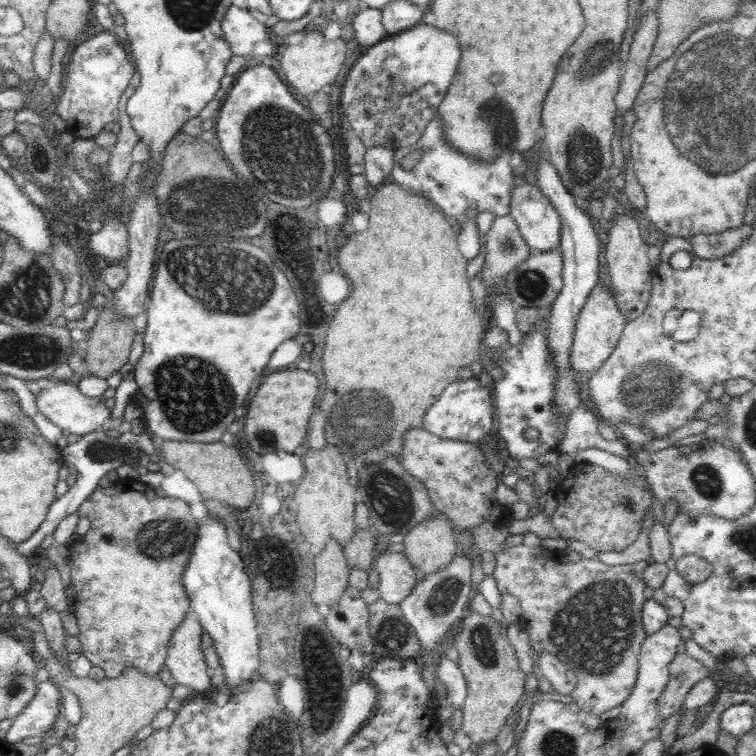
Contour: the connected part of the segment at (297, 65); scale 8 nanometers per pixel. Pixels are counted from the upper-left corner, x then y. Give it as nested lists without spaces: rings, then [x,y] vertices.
[[[314,29],[292,39],[291,43],[282,49],[280,68],[282,68],[286,82],[292,91],[298,92],[302,96],[309,96],[318,90],[322,90],[326,84],[332,85],[334,83],[338,72],[342,70],[346,50],[345,36],[335,40],[326,40],[320,31]]]

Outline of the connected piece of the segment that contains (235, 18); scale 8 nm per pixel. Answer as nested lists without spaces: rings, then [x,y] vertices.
[[[234,4],[226,10],[220,25],[233,56],[253,54],[258,42],[266,42],[270,38],[270,29],[264,23],[252,17],[246,8]]]

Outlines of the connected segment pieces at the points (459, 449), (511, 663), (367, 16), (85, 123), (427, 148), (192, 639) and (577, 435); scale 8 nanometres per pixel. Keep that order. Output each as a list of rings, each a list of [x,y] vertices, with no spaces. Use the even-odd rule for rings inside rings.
[[[420,428],[408,430],[404,434],[404,441],[404,450],[398,456],[400,464],[406,472],[420,479],[436,510],[443,513],[453,525],[458,526],[462,531],[468,531],[478,528],[484,522],[492,522],[504,528],[508,522],[512,522],[513,516],[510,508],[496,500],[496,487],[500,484],[503,475],[492,470],[492,464],[486,462],[486,454],[478,444],[467,440],[446,440]]]
[[[472,610],[471,614],[462,620],[462,630],[454,637],[454,647],[459,652],[457,664],[467,682],[467,695],[462,706],[461,729],[474,744],[486,745],[501,733],[501,728],[506,725],[508,718],[512,715],[514,706],[522,698],[525,674],[518,664],[515,650],[506,636],[506,629],[494,618],[482,616]]]
[[[365,6],[361,8],[352,20],[353,31],[351,35],[362,44],[364,48],[374,46],[388,36],[382,24],[381,10]]]
[[[99,30],[94,35],[81,37],[64,67],[62,92],[53,110],[66,122],[66,131],[78,139],[92,139],[106,124],[116,123],[120,118],[120,97],[136,71],[127,43],[114,32]]]
[[[434,116],[430,124],[424,128],[420,140],[415,146],[402,147],[393,151],[394,166],[390,171],[391,180],[404,188],[412,190],[424,198],[430,198],[446,217],[453,217],[462,224],[462,230],[458,232],[458,246],[464,258],[472,260],[480,254],[480,238],[476,219],[466,215],[468,210],[480,212],[492,212],[496,216],[508,215],[512,204],[512,188],[519,182],[519,178],[508,161],[508,157],[502,157],[494,162],[478,162],[468,158],[466,154],[458,152],[444,140],[444,128],[440,116]],[[422,152],[420,160],[414,164],[412,170],[405,170],[400,165],[400,160],[406,154]]]
[[[187,614],[180,626],[172,632],[165,668],[170,670],[174,683],[188,686],[198,695],[210,688],[211,671],[201,650],[203,628],[200,622]]]
[[[582,405],[578,406],[569,414],[565,422],[564,438],[557,444],[557,450],[575,454],[579,450],[594,447],[628,460],[632,448],[626,446],[622,439],[612,442],[604,440],[598,431],[598,424],[598,415]]]

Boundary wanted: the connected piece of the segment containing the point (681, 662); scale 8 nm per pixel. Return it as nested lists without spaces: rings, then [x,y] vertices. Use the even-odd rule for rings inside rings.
[[[686,653],[677,654],[669,666],[670,680],[658,698],[658,713],[662,722],[683,708],[686,694],[697,682],[708,676],[709,670],[699,660]]]

